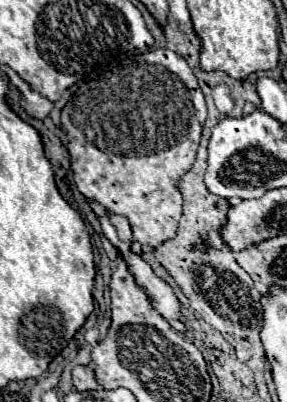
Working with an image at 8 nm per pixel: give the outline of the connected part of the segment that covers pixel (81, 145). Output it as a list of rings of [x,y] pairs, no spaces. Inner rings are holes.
[[[157,48],[129,58],[127,64],[123,64],[123,68],[117,70],[113,76],[81,84],[61,110],[61,128],[67,136],[67,152],[71,158],[75,186],[83,196],[99,202],[107,212],[125,216],[131,224],[133,240],[141,244],[143,252],[151,252],[161,242],[173,238],[181,218],[183,200],[175,182],[191,168],[207,118],[201,88],[197,86],[195,110],[187,84],[197,84],[197,78],[191,72],[189,64],[179,54]]]

